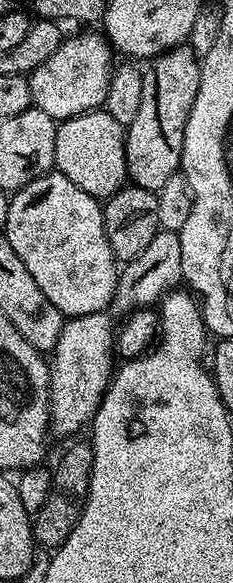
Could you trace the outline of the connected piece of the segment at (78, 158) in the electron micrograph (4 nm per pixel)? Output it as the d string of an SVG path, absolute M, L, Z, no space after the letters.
M103 109L63 120L56 128L55 170L70 177L70 181L74 181L74 185L78 185L82 193L90 193L90 197L101 201L109 199L129 182L124 148L125 134L126 129L118 125L118 121L114 121L114 117L110 117L110 113Z

